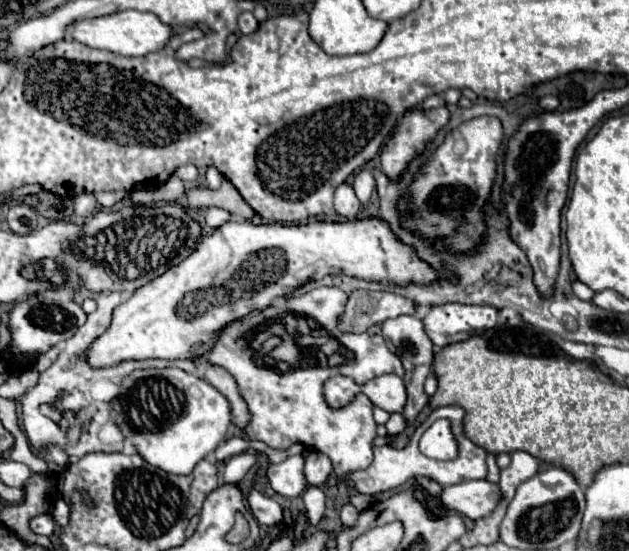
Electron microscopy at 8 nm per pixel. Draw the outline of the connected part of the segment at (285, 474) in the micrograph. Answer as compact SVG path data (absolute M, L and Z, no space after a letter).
M301 454L292 455L282 463L270 463L266 469L270 487L288 499L294 499L304 493L306 479L304 479L304 457Z

